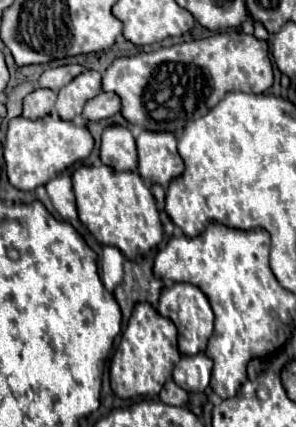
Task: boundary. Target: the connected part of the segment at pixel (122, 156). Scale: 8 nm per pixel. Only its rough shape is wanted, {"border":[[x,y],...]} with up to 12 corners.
{"border":[[107,127],[101,161],[137,171],[135,139],[127,127]]}

